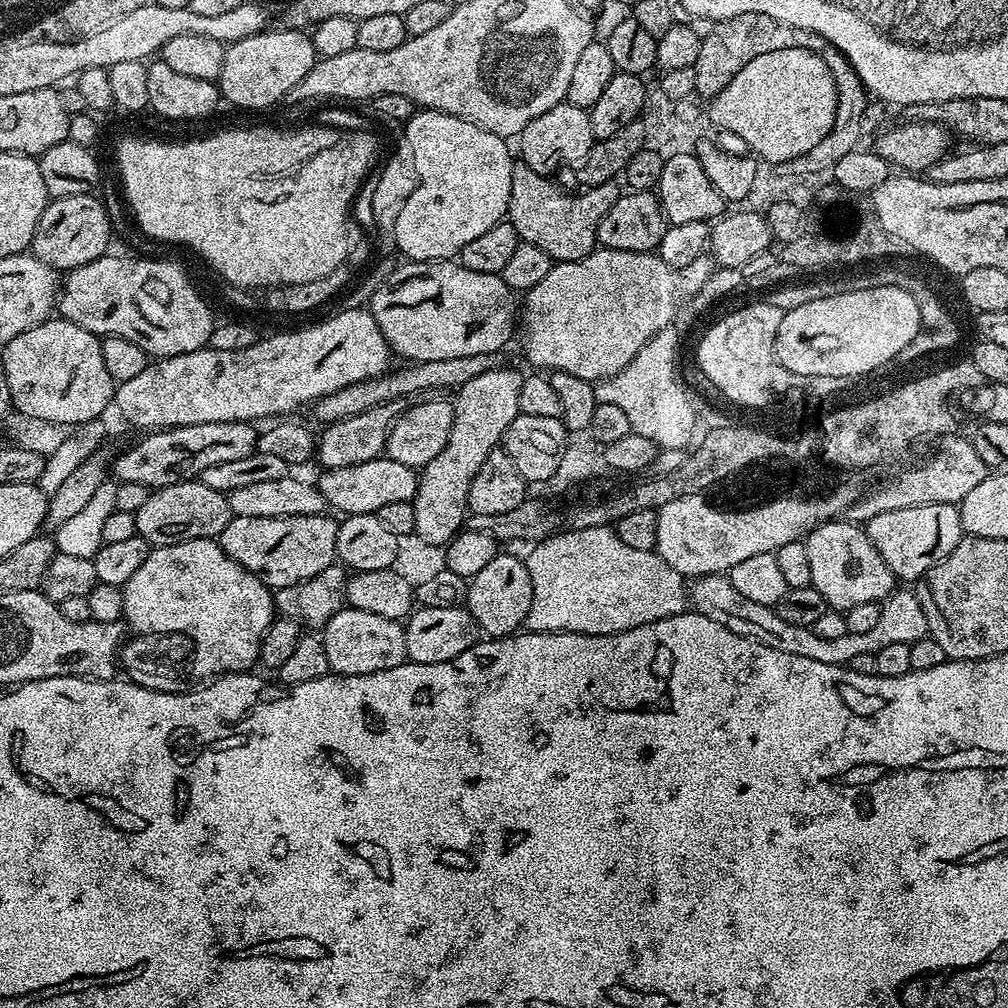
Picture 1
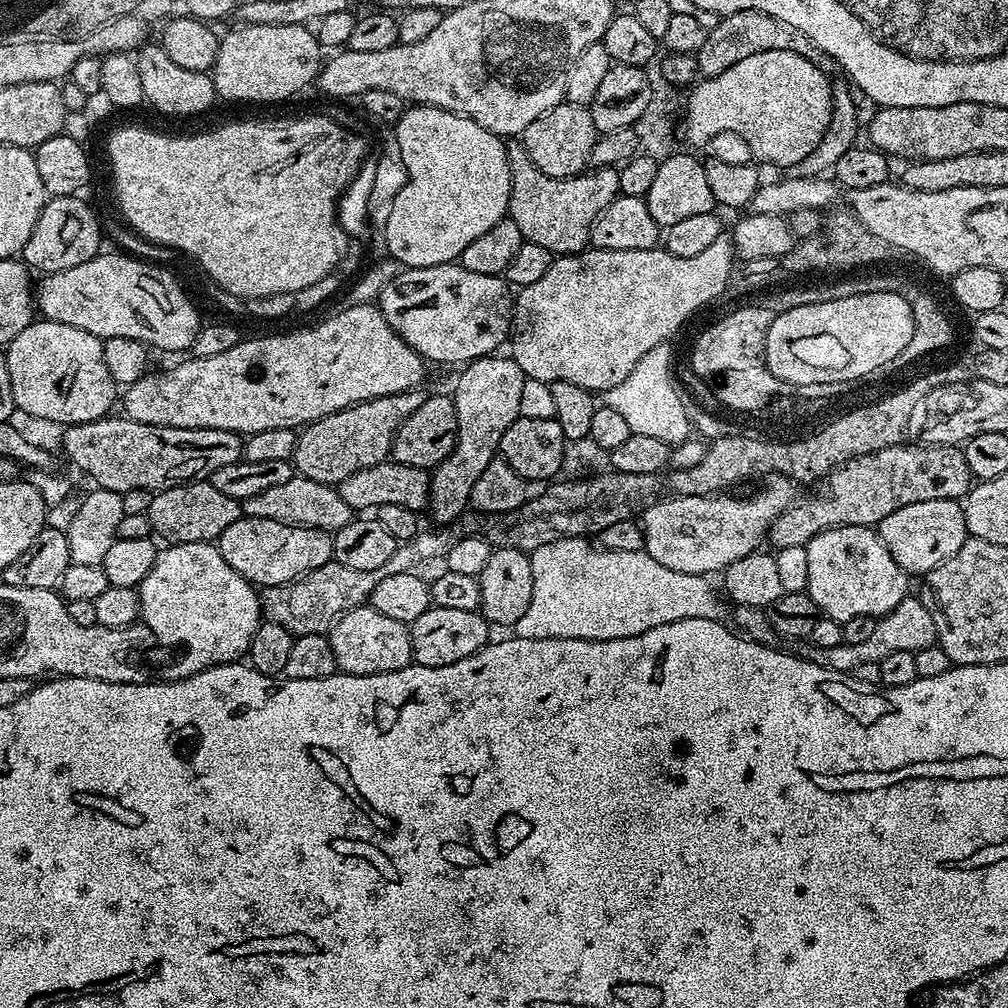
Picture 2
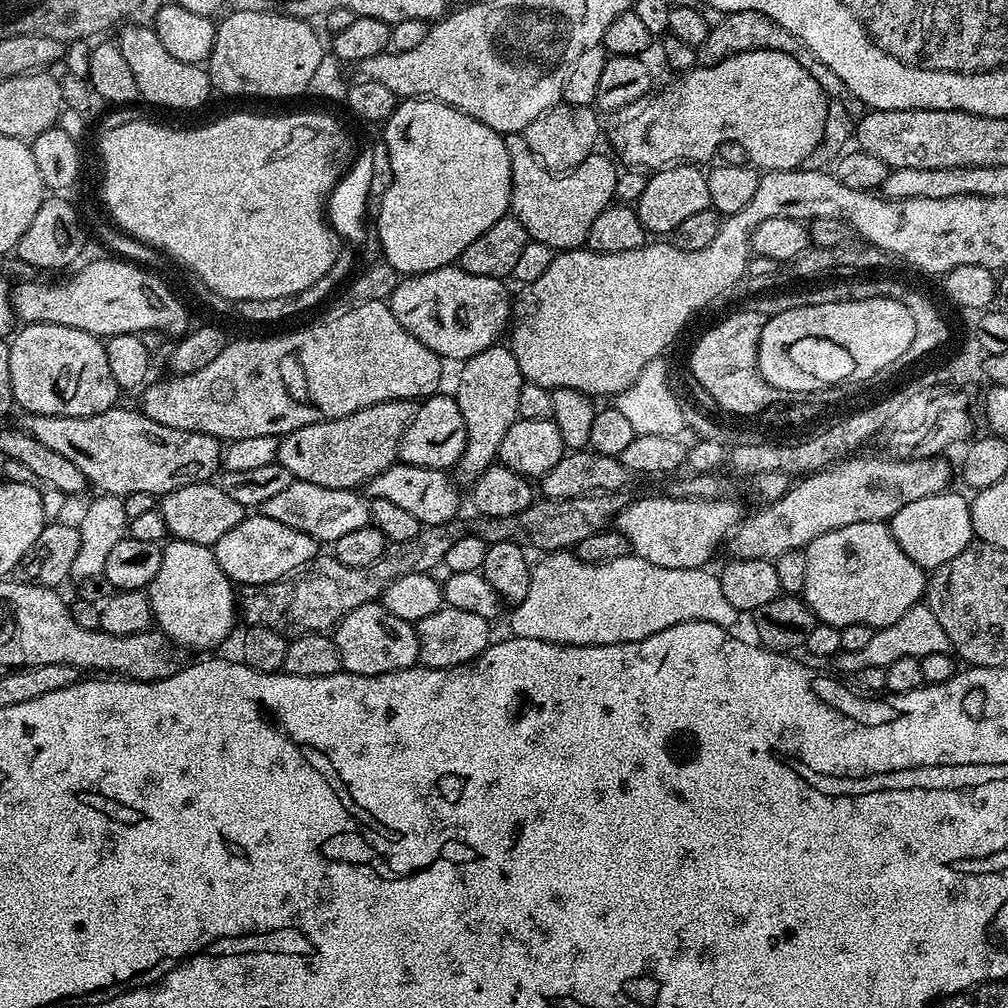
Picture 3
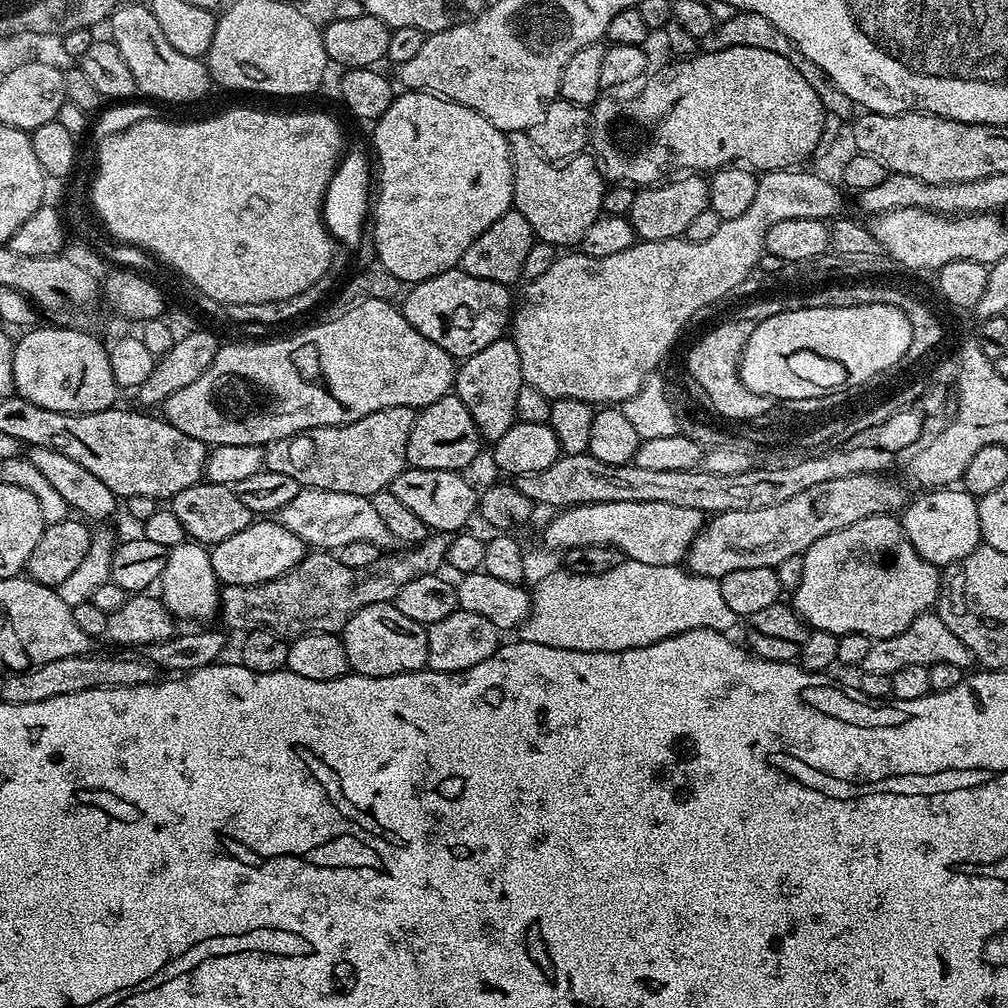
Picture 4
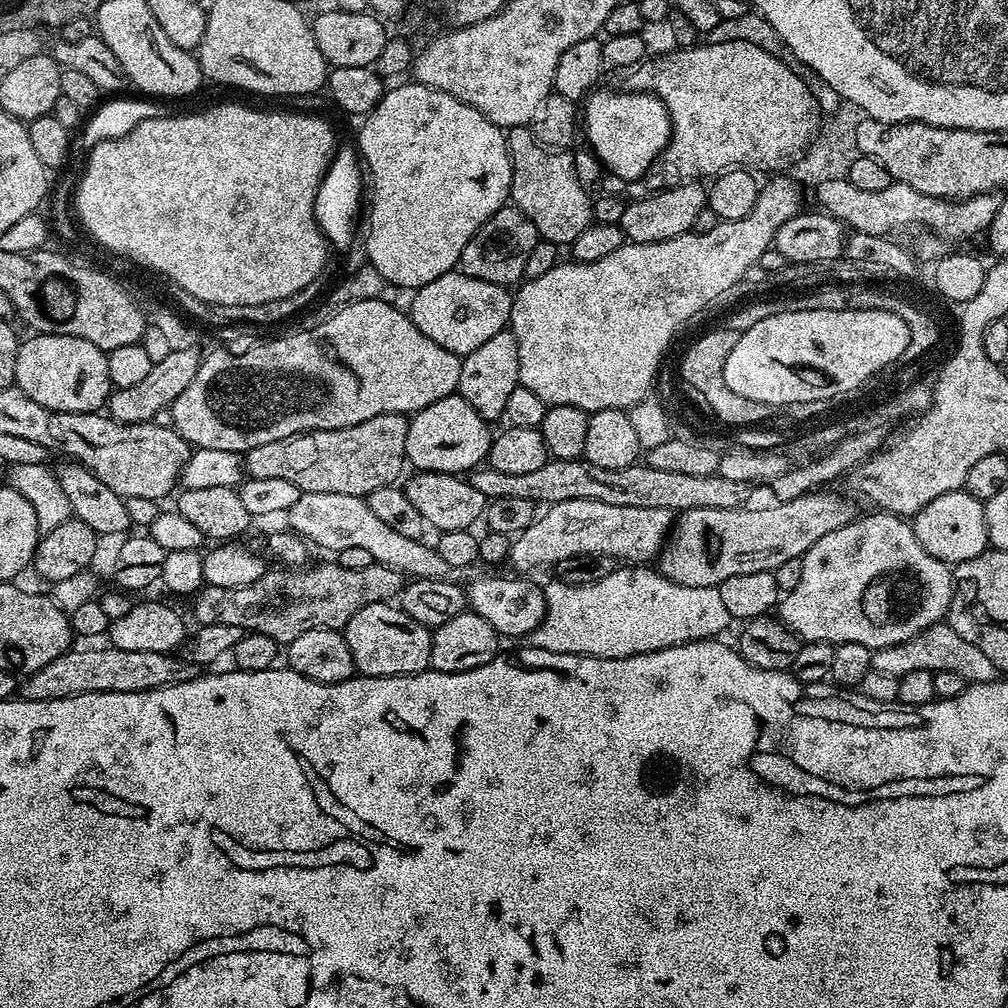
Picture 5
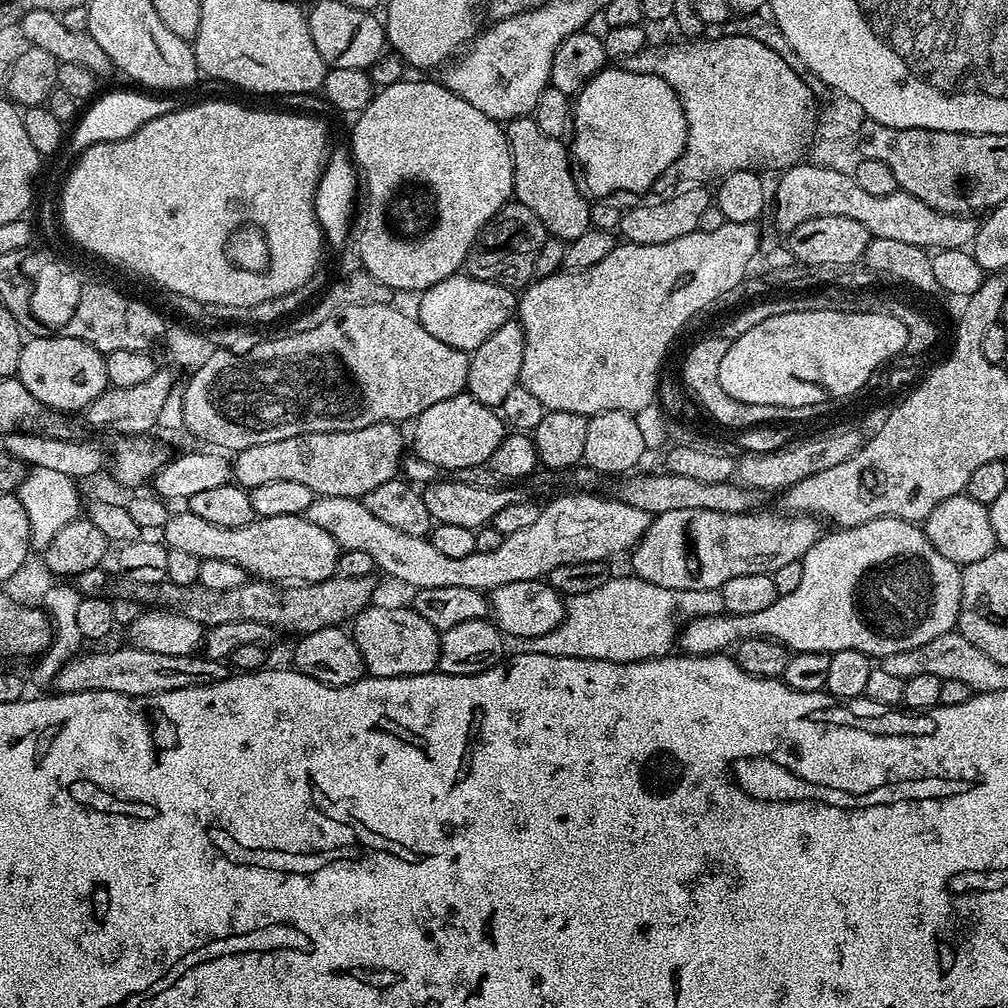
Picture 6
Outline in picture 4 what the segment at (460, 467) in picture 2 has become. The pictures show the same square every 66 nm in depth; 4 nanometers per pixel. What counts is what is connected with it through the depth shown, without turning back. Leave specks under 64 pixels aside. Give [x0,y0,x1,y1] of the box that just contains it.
[454,338,524,442]

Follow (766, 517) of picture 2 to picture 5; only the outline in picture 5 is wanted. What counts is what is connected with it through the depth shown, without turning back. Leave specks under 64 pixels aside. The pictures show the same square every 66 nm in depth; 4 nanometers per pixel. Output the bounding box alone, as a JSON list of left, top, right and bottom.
[510,500,674,570]

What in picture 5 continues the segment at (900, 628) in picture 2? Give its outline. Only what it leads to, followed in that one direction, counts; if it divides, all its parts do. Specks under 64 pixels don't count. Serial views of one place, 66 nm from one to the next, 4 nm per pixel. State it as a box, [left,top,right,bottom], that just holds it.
[872,622,998,684]

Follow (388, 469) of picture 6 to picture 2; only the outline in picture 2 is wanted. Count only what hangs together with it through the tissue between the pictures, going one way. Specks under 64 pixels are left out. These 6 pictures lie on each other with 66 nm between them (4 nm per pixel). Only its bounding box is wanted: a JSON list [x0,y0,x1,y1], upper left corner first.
[291,387,429,486]

